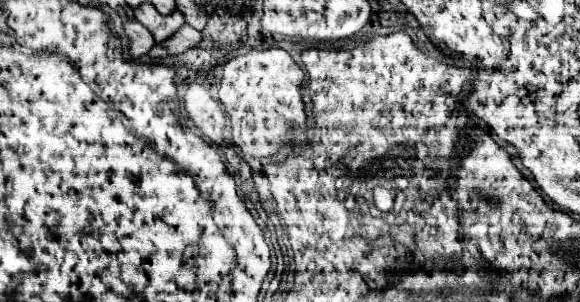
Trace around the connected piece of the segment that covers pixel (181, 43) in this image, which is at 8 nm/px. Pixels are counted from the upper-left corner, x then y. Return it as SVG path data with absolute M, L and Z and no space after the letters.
M183 24L171 38L167 38L161 46L167 50L167 54L183 54L185 50L197 46L201 42L201 32L191 28L189 24Z

